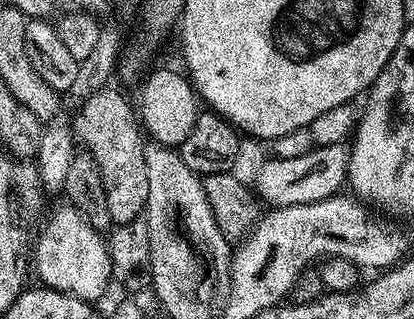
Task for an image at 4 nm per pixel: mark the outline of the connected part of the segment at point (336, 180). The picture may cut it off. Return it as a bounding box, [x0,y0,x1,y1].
[253,144,351,207]

